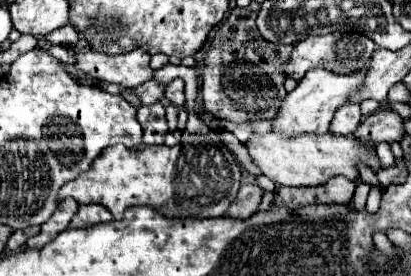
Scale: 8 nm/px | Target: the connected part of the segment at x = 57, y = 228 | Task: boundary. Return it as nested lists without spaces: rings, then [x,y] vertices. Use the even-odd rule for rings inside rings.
[[[73,199],[61,201],[61,203],[57,205],[53,217],[51,217],[45,225],[41,225],[39,235],[35,235],[35,237],[31,237],[31,239],[27,241],[27,247],[43,247],[43,245],[47,245],[49,241],[53,241],[65,227],[69,227],[69,221],[71,221],[73,215],[77,213],[77,207],[79,207],[79,205],[77,205]]]

